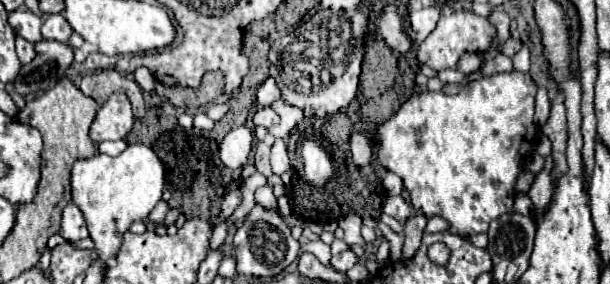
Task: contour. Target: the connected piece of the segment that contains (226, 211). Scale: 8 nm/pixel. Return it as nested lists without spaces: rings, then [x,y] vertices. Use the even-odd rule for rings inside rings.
[[[240,188],[228,192],[228,194],[226,194],[226,200],[222,202],[222,210],[220,210],[220,214],[218,214],[212,222],[218,224],[218,222],[226,220],[226,218],[228,218],[228,216],[238,208],[238,206],[240,206],[240,202],[242,202],[242,192],[240,192]]]

